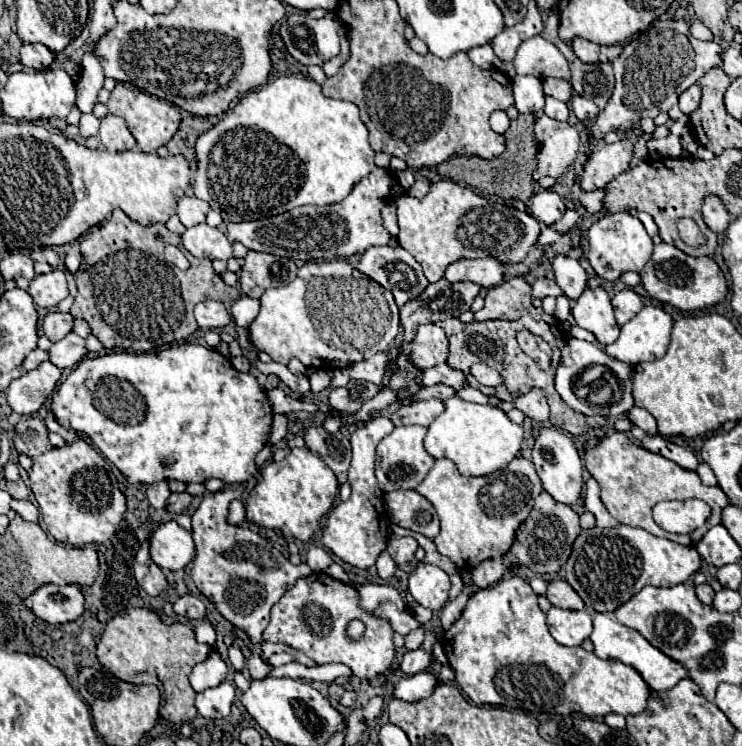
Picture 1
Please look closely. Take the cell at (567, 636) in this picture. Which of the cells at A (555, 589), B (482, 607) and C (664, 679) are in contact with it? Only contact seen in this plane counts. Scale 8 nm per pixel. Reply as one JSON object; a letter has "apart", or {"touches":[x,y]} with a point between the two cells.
{"A":{"touches":[569,609]},"B":{"touches":[554,638]},"C":{"touches":[591,624]}}

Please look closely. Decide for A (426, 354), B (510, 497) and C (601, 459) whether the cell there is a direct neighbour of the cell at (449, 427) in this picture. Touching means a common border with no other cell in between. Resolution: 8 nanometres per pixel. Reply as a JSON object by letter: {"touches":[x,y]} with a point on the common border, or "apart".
{"A":"apart","B":{"touches":[474,476]},"C":"apart"}

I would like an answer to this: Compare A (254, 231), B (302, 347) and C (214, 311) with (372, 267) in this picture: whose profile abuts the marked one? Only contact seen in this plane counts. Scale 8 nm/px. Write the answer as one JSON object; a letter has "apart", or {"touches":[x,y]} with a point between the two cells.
{"A":{"touches":[371,247]},"B":{"touches":[377,282]},"C":"apart"}

